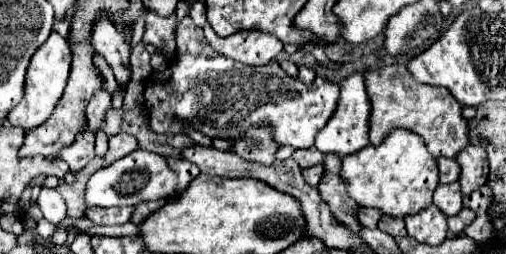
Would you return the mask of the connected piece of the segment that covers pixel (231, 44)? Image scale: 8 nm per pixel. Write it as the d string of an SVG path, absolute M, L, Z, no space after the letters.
M205 25L205 37L207 43L217 51L223 53L243 65L267 65L277 57L277 53L283 49L283 43L269 33L263 31L239 31L231 37L219 37L211 25Z

